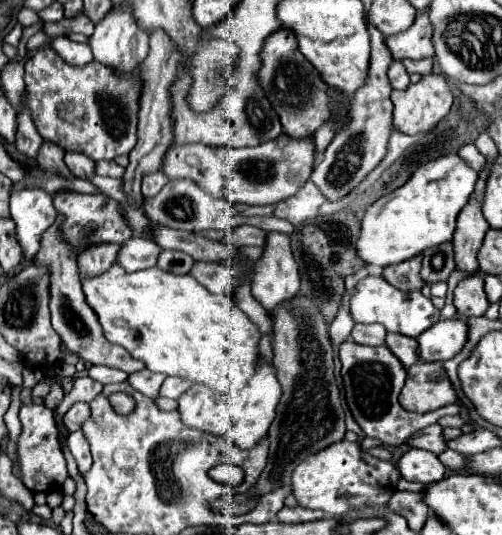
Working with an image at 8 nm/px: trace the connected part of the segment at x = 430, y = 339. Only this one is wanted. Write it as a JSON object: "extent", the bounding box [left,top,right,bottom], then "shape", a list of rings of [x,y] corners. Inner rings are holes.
{"extent":[418,319,468,363],"shape":[[[446,319],[420,333],[418,341],[418,357],[426,363],[442,363],[452,359],[466,343],[468,327],[460,319]]]}

